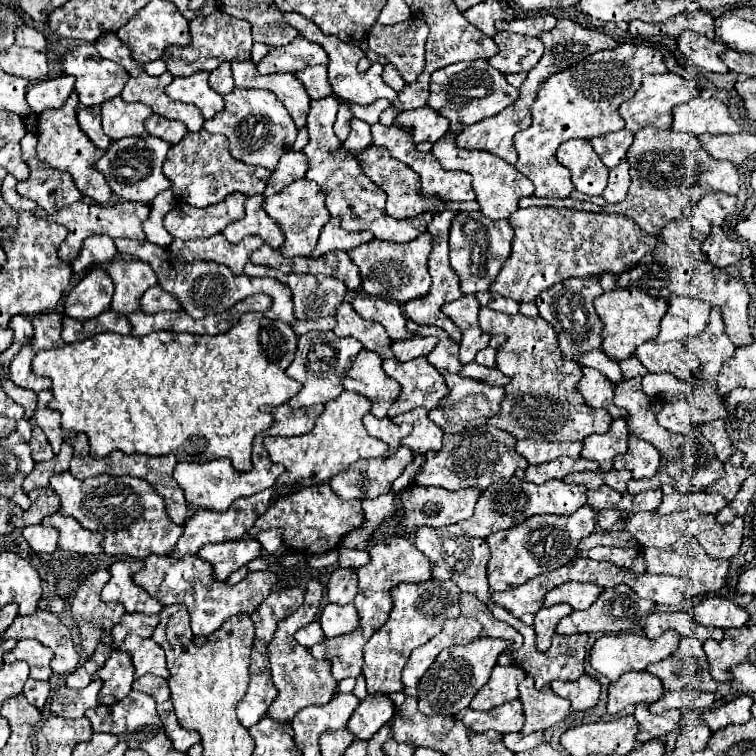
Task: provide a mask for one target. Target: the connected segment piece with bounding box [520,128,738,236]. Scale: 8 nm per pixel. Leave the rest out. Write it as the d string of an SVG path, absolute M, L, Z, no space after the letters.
M642 128L634 134L634 142L628 148L626 160L630 164L632 184L628 196L618 204L596 206L592 202L580 202L574 198L520 198L520 208L528 206L554 206L554 208L572 208L584 212L614 212L630 216L644 232L658 236L658 232L670 222L682 218L696 202L714 190L736 194L738 192L738 172L732 162L722 162L710 158L706 150L702 150L700 142L692 134L672 132L672 130L656 130L656 128Z

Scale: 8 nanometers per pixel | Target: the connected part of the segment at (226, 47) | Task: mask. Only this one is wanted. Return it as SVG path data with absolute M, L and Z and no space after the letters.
M216 10L206 18L202 18L202 16L194 18L190 22L190 36L192 36L192 44L186 46L186 48L180 48L178 56L172 56L172 54L166 52L164 58L162 58L172 76L190 76L198 70L208 70L210 72L226 60L228 62L250 60L252 34L250 34L248 20L240 20L240 18L234 18L230 14L224 14L224 12Z

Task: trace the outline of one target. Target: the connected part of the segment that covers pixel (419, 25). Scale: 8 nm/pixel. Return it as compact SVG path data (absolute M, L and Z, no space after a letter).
M410 16L408 20L382 26L374 24L368 34L370 50L388 58L396 66L404 82L414 82L424 68L424 44L428 38L428 24L422 18Z

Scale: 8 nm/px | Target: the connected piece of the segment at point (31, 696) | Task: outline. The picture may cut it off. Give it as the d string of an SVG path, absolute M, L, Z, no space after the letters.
M28 678L26 686L24 686L24 694L26 694L30 704L34 704L38 710L42 710L46 706L48 696L50 696L50 684L42 682L42 680Z

